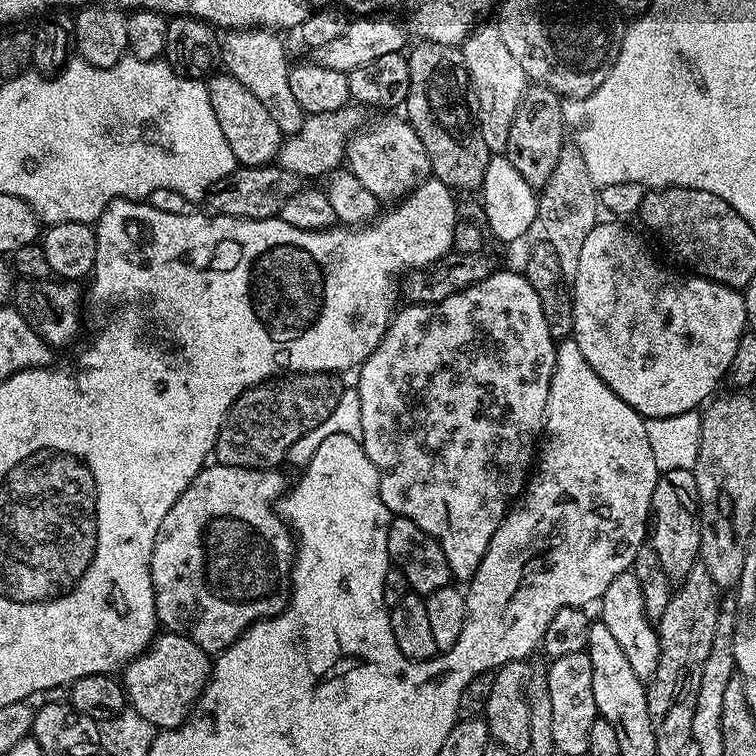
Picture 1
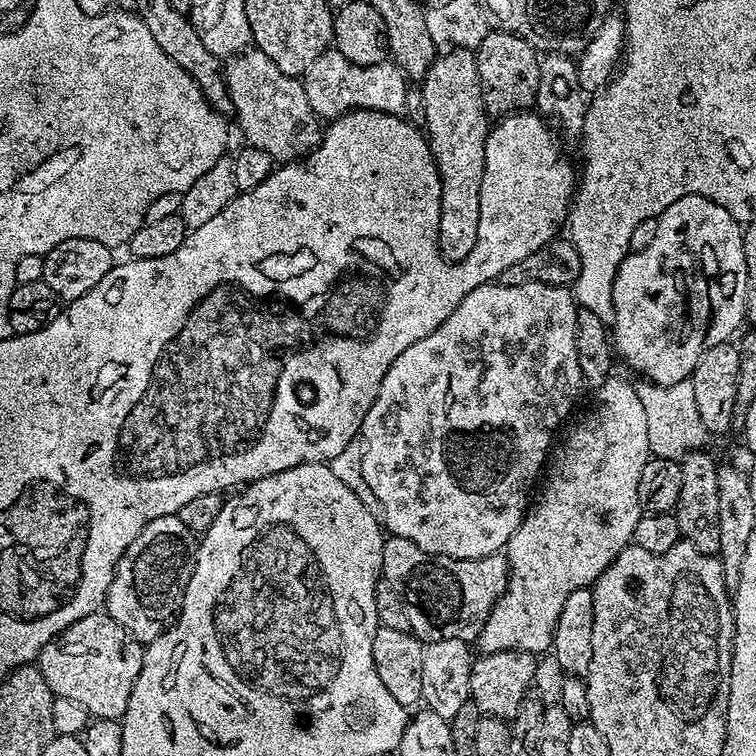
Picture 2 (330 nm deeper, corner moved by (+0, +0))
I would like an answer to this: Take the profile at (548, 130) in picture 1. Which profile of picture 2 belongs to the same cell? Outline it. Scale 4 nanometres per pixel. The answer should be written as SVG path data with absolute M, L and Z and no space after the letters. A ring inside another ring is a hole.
M490 30L486 38L482 38L475 53L484 108L489 117L503 118L520 114L535 105L540 77L540 56L536 49L530 46L530 42L515 36L513 32Z

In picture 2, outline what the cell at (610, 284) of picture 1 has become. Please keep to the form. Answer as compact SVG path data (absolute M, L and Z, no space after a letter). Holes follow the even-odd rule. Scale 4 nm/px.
M683 196L678 198L678 202L666 206L666 210L658 217L657 230L650 244L645 248L629 251L628 255L624 257L624 261L618 266L612 291L612 319L610 321L610 328L614 333L614 348L619 355L620 352L624 355L625 362L634 371L644 375L645 381L662 385L677 384L691 377L694 366L698 366L698 358L702 358L702 354L709 346L729 343L741 331L740 324L745 323L745 306L746 254L744 253L744 233L741 221L735 220L721 204L714 202L708 196Z

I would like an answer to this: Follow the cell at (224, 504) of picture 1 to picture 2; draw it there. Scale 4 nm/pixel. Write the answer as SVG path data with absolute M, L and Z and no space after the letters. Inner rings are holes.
M177 515L163 516L149 520L148 525L130 542L130 546L122 554L122 558L116 563L116 573L108 587L108 599L106 611L141 644L147 646L157 640L168 625L175 621L182 599L182 573L184 568L184 536L186 529Z

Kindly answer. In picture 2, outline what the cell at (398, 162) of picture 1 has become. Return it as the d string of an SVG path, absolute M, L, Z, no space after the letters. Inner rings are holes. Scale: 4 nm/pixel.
M335 46L328 47L322 54L318 54L318 58L314 58L310 70L306 70L303 74L302 83L306 90L306 102L310 102L310 110L324 122L331 122L337 116L357 108L368 108L372 112L403 113L403 108L408 104L408 87L410 87L404 71L395 62L358 66L350 62L350 58L346 58L346 54L339 52Z

